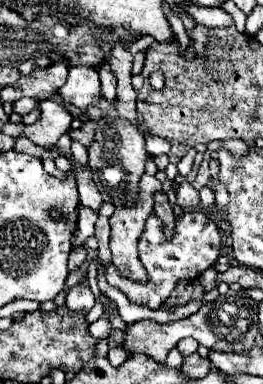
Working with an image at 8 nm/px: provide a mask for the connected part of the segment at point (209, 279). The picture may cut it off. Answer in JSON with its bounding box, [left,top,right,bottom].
[199,268,218,292]

